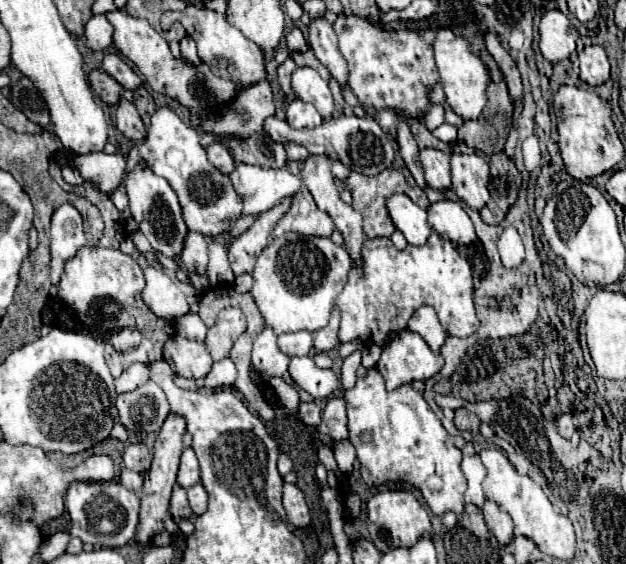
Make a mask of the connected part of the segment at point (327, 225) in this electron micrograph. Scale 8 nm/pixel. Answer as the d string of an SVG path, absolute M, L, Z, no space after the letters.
M303 186L293 196L289 210L275 224L271 236L279 238L287 232L299 232L305 236L331 236L333 230L335 230L333 220L325 212L319 212L311 192Z

